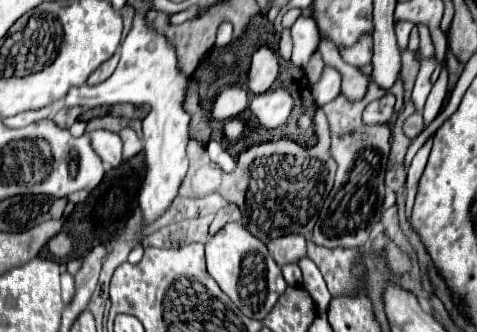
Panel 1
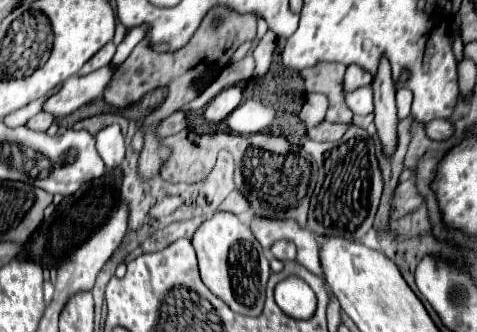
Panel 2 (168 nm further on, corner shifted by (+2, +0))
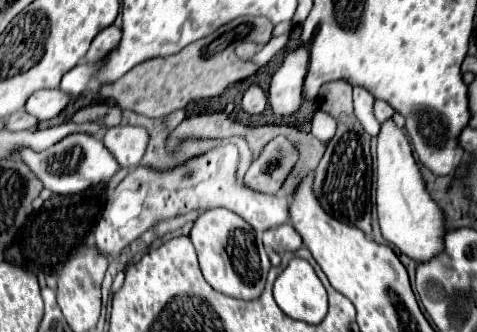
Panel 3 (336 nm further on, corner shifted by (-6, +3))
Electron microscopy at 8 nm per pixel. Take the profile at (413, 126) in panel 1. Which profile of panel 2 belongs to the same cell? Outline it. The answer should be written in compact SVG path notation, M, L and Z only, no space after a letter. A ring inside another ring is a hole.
M432 120L426 124L426 134L432 140L448 140L454 134L454 126L448 120Z

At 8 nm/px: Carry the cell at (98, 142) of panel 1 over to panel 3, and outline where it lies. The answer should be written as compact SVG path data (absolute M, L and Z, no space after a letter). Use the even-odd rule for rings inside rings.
M118 125L118 127L106 129L102 141L122 169L132 169L140 163L146 151L148 133L142 127Z

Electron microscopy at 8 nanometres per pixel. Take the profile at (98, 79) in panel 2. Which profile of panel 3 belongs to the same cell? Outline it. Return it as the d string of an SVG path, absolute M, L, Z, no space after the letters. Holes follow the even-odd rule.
M42 89L42 91L36 91L28 99L26 111L30 115L38 117L40 121L44 121L44 119L52 119L52 117L60 115L70 101L72 101L72 97L66 95L62 89Z

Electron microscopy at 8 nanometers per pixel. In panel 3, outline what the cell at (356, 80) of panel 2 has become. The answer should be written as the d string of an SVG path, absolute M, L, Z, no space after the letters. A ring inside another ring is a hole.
M354 87L354 111L356 111L356 117L360 119L364 131L372 137L378 135L380 131L380 123L376 121L374 113L372 113L372 103L374 103L374 97L368 89L364 87Z

